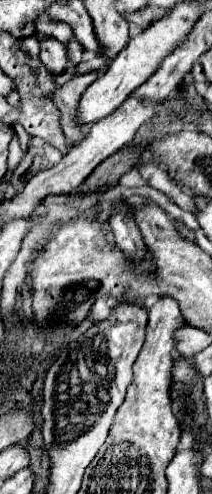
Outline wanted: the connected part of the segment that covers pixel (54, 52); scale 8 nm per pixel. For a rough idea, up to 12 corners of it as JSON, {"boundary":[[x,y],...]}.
{"boundary":[[53,37],[39,41],[49,71],[65,71],[65,45]]}

